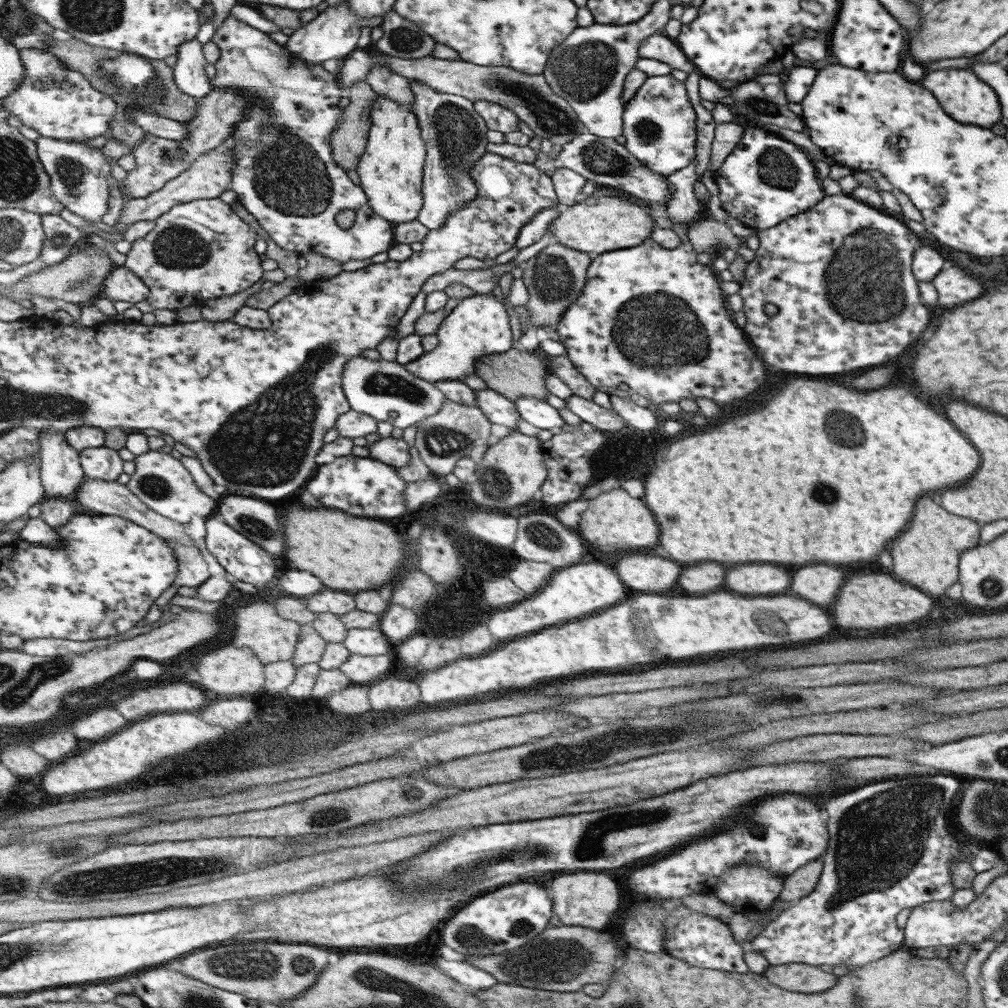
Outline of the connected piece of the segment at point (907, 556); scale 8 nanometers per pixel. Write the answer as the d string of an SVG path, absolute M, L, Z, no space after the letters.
M919 498L915 502L915 512L909 520L909 526L891 542L891 572L901 582L915 586L921 592L927 592L929 596L943 596L943 590L958 580L957 556L962 550L973 548L979 543L979 532L980 526L973 520L947 514L933 500Z

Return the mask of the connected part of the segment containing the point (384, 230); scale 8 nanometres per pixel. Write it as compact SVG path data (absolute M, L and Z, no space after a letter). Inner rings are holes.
M230 15L227 17L223 25L221 25L216 34L214 35L213 41L217 43L219 49L221 49L221 60L215 65L217 73L213 78L210 78L211 85L214 89L235 89L245 93L249 99L255 97L255 106L252 106L248 110L246 119L243 119L236 127L235 132L232 134L234 138L234 144L236 144L232 150L235 153L235 159L237 164L233 168L232 174L232 190L237 194L237 200L243 203L243 206L260 222L260 225L271 235L271 238L285 250L291 252L297 252L299 254L318 251L321 256L338 260L339 262L349 262L351 260L361 260L368 263L369 258L373 258L375 254L381 254L381 252L388 252L394 244L395 240L395 226L393 226L390 220L382 217L379 213L371 208L370 198L364 191L364 188L355 182L351 182L351 178L347 176L347 172L343 167L339 166L338 162L334 158L334 148L332 146L332 137L340 120L343 116L343 108L339 106L341 98L343 98L343 90L339 86L338 78L333 73L326 73L319 69L318 66L311 66L299 58L295 58L293 53L289 52L285 45L275 42L268 33L262 32L254 26L251 26L241 20L237 20L234 16ZM343 208L353 208L353 210L359 210L357 222L351 229L344 229L337 224L337 214L343 210Z

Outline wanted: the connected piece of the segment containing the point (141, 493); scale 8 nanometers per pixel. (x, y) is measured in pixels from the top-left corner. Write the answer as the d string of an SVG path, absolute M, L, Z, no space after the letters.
M150 449L134 461L136 471L126 485L152 510L181 524L191 522L193 516L208 519L216 515L219 502L202 491L181 459L173 458L168 452Z

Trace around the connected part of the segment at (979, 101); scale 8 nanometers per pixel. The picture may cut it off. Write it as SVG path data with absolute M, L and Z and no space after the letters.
M940 68L926 71L919 82L923 88L927 88L937 98L943 112L947 112L947 116L961 124L974 124L989 129L1001 117L995 92L966 68Z

